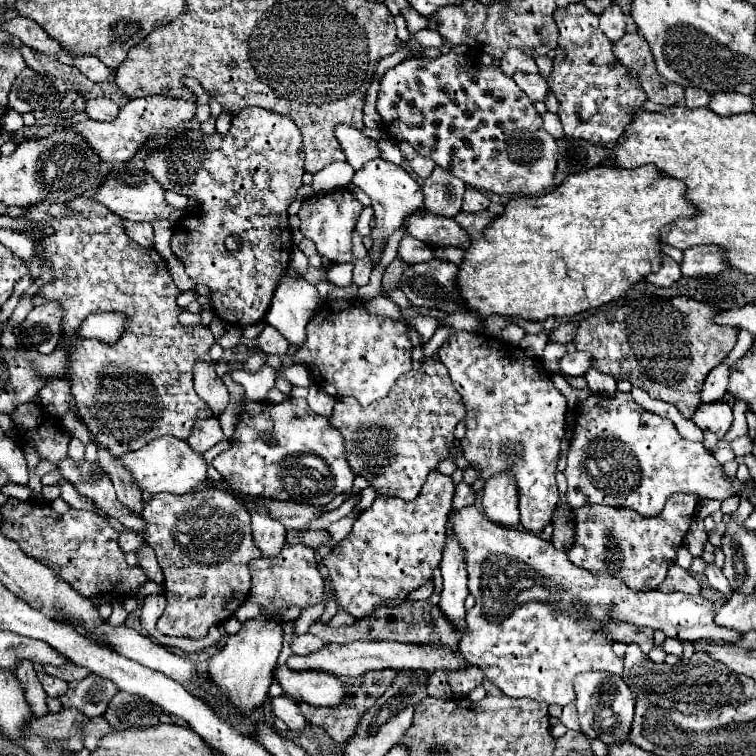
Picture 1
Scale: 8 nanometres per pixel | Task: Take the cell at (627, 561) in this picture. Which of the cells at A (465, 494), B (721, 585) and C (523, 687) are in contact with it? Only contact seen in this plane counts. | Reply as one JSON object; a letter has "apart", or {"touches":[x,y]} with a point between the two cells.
{"A":"apart","B":"apart","C":{"touches":[608,573]}}

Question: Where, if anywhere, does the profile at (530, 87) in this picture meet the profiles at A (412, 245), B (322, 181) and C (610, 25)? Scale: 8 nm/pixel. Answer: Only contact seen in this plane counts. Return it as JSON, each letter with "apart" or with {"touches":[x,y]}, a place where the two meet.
{"A":"apart","B":"apart","C":"apart"}

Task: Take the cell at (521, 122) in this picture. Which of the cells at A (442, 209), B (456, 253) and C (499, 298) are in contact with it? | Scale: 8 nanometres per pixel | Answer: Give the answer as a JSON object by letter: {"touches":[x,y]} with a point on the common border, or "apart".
{"A":{"touches":[451,174]},"B":"apart","C":{"touches":[534,196]}}

